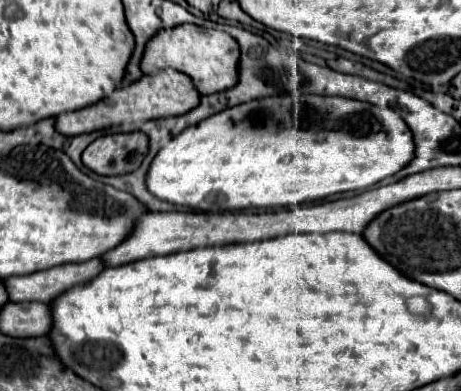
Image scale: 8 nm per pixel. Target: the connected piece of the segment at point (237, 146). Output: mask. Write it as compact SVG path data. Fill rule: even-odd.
M276 95L230 107L182 131L158 151L150 165L146 185L158 199L206 213L266 209L318 201L344 191L364 191L398 173L412 159L412 131L390 107L380 109L372 103L346 97Z

